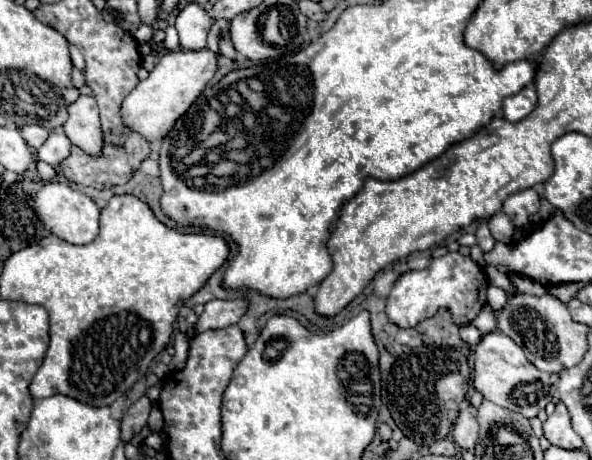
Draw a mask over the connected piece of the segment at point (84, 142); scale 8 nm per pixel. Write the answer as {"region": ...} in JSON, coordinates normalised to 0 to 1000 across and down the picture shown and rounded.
{"region":[[[135,207],[125,224],[118,224],[115,259],[105,280],[115,302],[145,333],[166,337],[172,328],[172,276],[159,211]]]}

